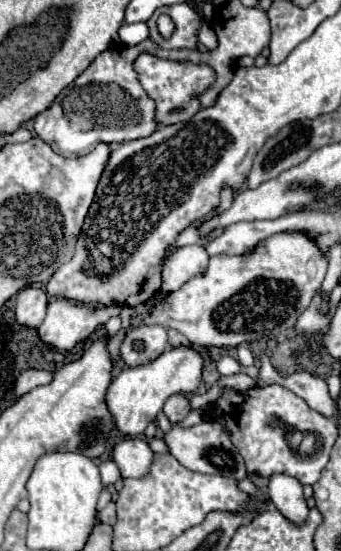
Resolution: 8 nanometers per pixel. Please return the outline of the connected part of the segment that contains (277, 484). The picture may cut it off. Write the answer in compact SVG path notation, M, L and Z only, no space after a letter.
M277 475L269 481L269 497L277 511L289 519L293 525L303 525L309 515L307 501L303 497L303 487L297 479Z

